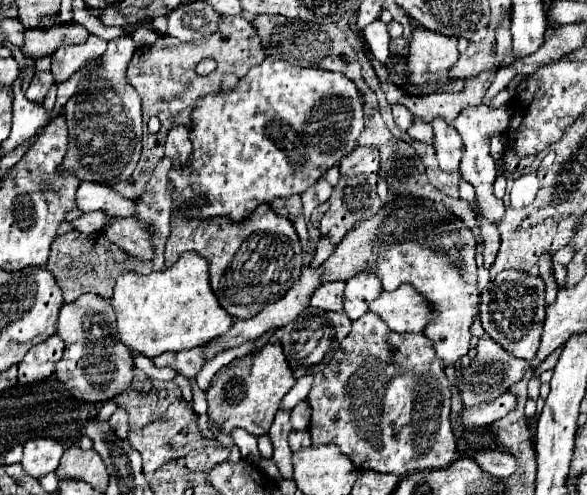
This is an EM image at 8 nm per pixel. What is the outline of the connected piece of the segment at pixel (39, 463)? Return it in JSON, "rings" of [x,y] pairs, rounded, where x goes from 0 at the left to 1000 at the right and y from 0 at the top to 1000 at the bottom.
{"rings":[[[61,885],[44,893],[41,921],[37,921],[37,945],[55,966],[72,966],[82,954],[92,954],[106,925],[106,897],[92,893],[89,885]]]}

